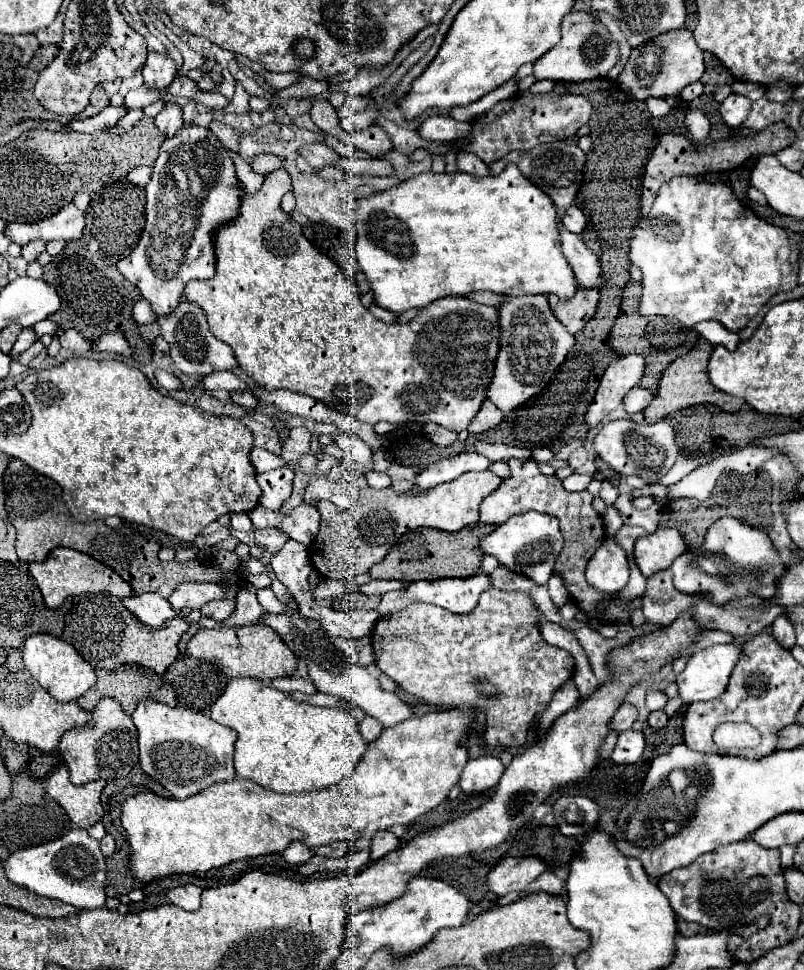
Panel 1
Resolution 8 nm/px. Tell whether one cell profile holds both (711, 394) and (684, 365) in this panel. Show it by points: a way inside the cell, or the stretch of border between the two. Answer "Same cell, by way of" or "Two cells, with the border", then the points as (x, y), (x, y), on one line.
Same cell, by way of (690, 387)

